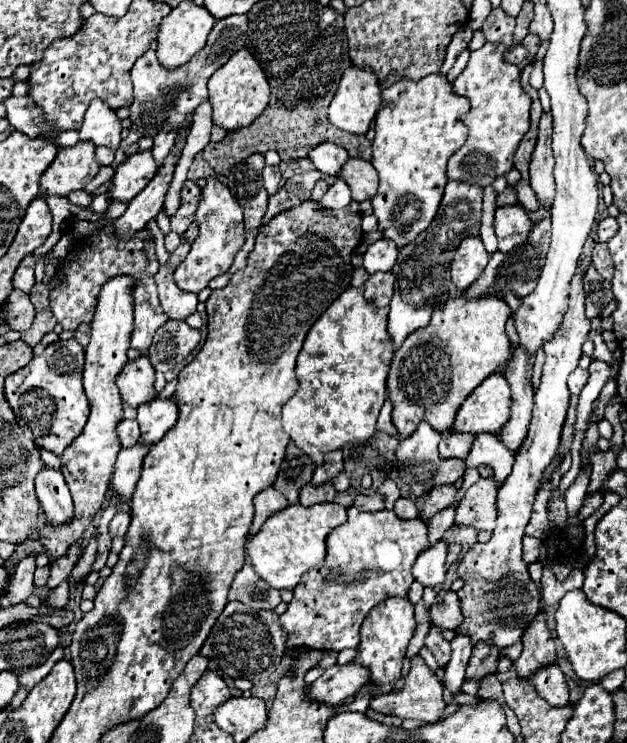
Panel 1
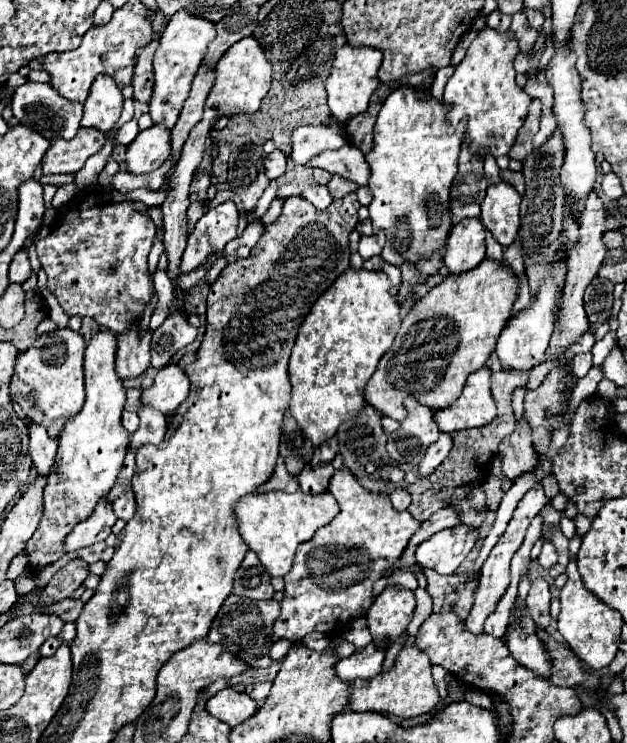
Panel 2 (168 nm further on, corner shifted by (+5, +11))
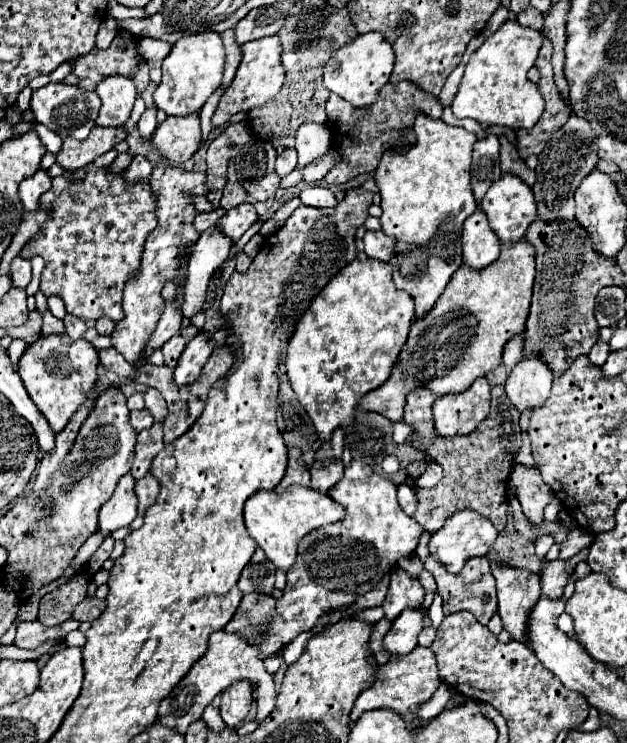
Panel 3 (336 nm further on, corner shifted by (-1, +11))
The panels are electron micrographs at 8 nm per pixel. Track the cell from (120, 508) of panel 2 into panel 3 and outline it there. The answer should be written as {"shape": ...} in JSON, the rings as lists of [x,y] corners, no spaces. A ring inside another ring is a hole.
{"shape":[[[148,473],[146,477],[142,477],[138,483],[136,483],[136,495],[138,495],[138,513],[144,515],[146,509],[156,501],[162,485],[158,485],[160,481]]]}

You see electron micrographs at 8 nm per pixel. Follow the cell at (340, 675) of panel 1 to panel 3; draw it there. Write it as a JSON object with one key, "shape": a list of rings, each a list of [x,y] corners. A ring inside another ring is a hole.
{"shape":[[[424,605],[408,607],[394,621],[390,633],[384,639],[384,647],[390,655],[406,655],[418,645],[418,635],[424,629]]]}

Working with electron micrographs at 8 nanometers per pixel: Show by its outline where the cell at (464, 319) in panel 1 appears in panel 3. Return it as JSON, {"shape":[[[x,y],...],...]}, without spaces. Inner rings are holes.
{"shape":[[[522,239],[504,243],[500,257],[484,269],[462,265],[452,275],[436,307],[412,323],[390,379],[380,389],[366,393],[358,407],[376,411],[396,423],[402,421],[406,395],[416,385],[428,385],[436,395],[462,393],[476,377],[484,377],[496,369],[502,363],[504,345],[520,335],[526,325],[536,273],[534,253],[534,247]]]}

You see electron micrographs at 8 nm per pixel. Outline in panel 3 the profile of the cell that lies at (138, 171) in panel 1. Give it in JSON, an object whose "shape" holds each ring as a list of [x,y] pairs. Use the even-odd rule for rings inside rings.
{"shape":[[[200,115],[168,117],[152,135],[152,145],[172,165],[182,165],[202,147]]]}

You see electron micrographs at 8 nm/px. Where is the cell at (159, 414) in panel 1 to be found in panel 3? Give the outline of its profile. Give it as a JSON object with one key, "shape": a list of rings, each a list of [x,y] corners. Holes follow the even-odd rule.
{"shape":[[[196,335],[184,349],[176,369],[174,369],[174,381],[178,385],[186,385],[190,381],[196,381],[202,367],[206,365],[210,353],[214,349],[214,341],[208,335]]]}

